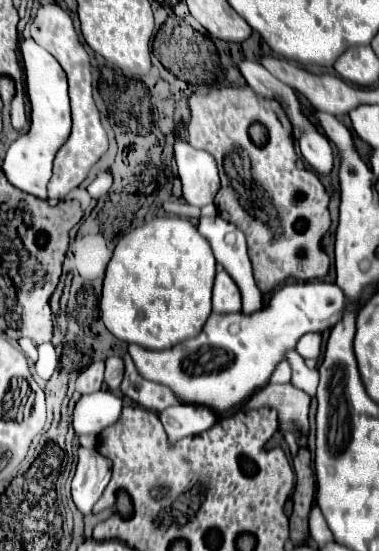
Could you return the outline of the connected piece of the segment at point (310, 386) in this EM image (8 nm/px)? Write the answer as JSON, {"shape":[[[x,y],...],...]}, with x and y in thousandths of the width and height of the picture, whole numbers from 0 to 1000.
{"shape":[[[763,635],[752,642],[752,657],[768,664],[768,697],[799,708],[821,722],[831,721],[842,695],[836,668],[813,668],[799,650],[784,639],[773,639],[773,635]]]}

